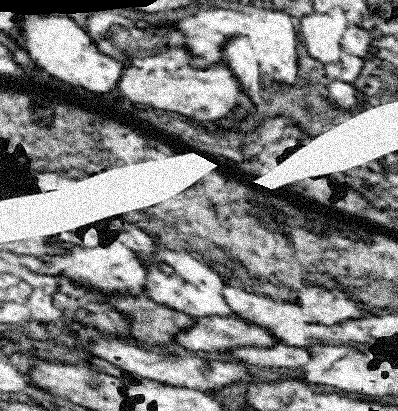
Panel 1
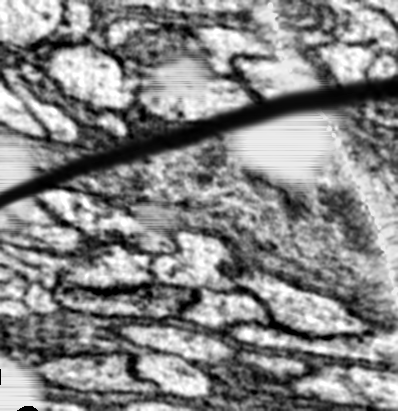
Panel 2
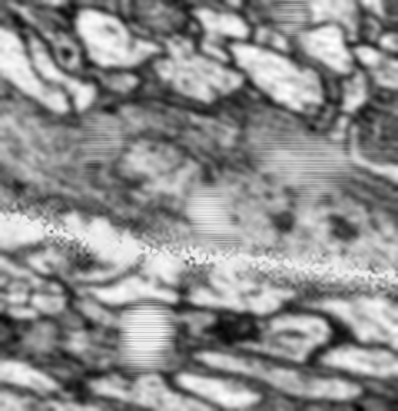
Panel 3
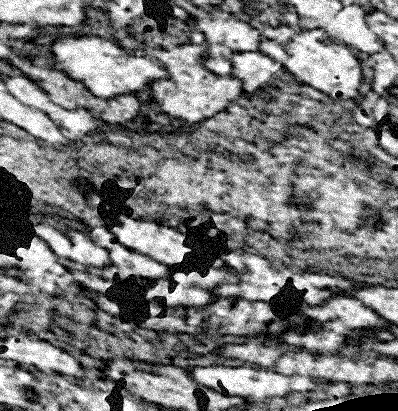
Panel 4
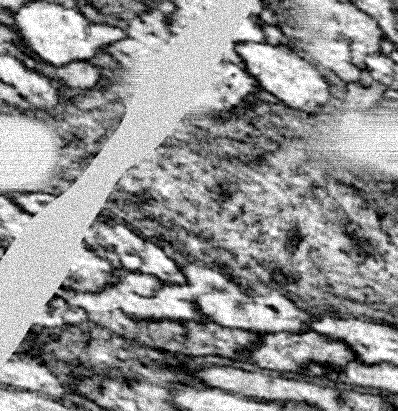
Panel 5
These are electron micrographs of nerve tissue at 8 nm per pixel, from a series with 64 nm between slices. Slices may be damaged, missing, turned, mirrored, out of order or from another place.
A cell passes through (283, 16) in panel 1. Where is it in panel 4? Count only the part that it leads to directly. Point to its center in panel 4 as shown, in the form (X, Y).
(333, 69)

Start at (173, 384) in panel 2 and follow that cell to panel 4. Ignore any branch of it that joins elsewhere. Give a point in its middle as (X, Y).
(254, 385)

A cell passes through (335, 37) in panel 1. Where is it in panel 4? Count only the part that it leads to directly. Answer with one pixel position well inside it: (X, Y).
(348, 24)

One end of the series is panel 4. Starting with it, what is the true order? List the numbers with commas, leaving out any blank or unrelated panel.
4, 3, 5, 2, 1

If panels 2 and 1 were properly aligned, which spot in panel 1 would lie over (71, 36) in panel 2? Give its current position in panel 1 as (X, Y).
(64, 20)

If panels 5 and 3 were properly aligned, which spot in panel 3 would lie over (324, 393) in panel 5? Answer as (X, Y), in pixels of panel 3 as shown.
(285, 371)

